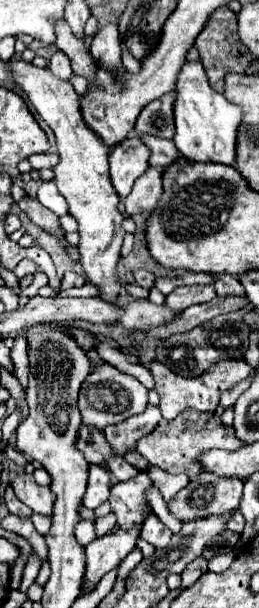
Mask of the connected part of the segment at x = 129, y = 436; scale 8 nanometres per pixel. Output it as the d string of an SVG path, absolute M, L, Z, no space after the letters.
M148 406L142 414L138 414L134 418L128 418L122 424L106 426L104 436L106 436L112 452L118 454L118 456L124 456L130 448L136 446L138 438L150 434L160 420L162 420L160 408Z

